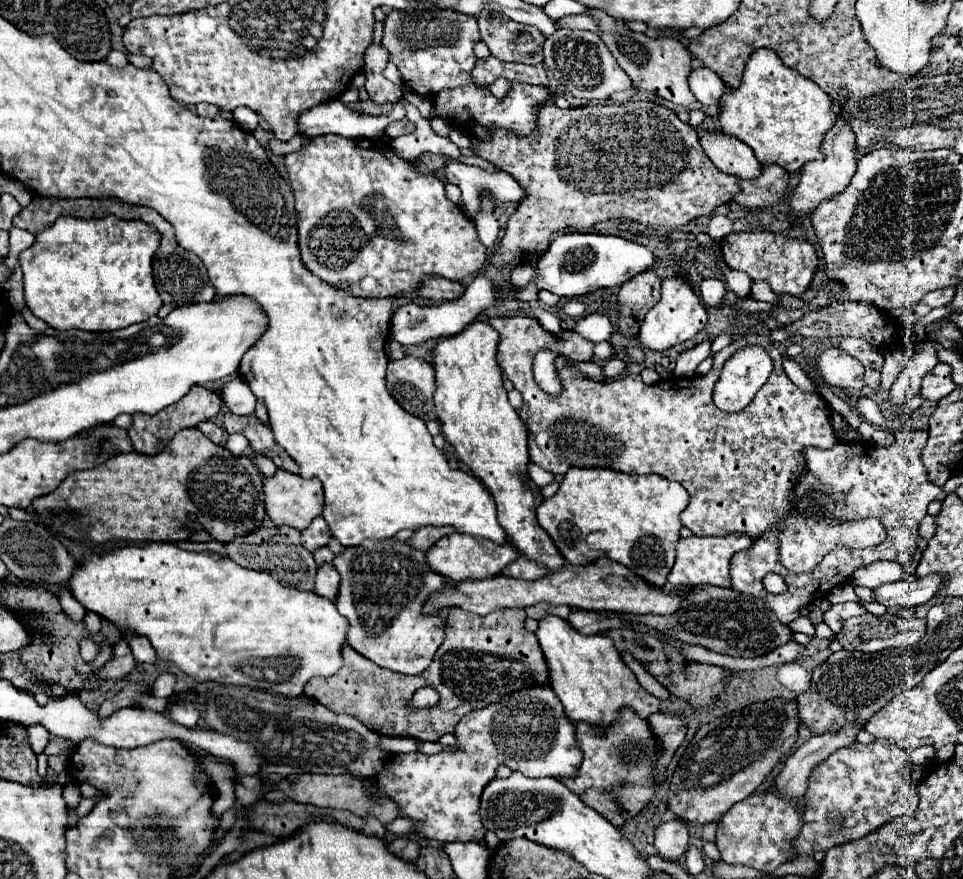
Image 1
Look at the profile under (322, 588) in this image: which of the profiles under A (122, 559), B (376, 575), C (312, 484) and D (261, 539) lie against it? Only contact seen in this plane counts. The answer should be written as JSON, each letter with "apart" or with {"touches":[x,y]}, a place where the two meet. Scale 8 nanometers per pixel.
{"A":{"touches":[323,596]},"B":{"touches":[339,580]},"C":"apart","D":{"touches":[314,577]}}

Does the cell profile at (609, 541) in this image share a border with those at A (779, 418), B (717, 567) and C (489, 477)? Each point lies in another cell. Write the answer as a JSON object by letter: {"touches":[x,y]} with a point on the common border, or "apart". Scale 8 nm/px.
{"A":{"touches":[640,474]},"B":{"touches":[674,560]},"C":{"touches":[548,533]}}

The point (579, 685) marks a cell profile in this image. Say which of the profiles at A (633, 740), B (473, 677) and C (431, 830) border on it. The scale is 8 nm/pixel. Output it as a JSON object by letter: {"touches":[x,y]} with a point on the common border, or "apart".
{"A":{"touches":[614,717]},"B":{"touches":[544,658]},"C":{"touches":[562,704]}}

